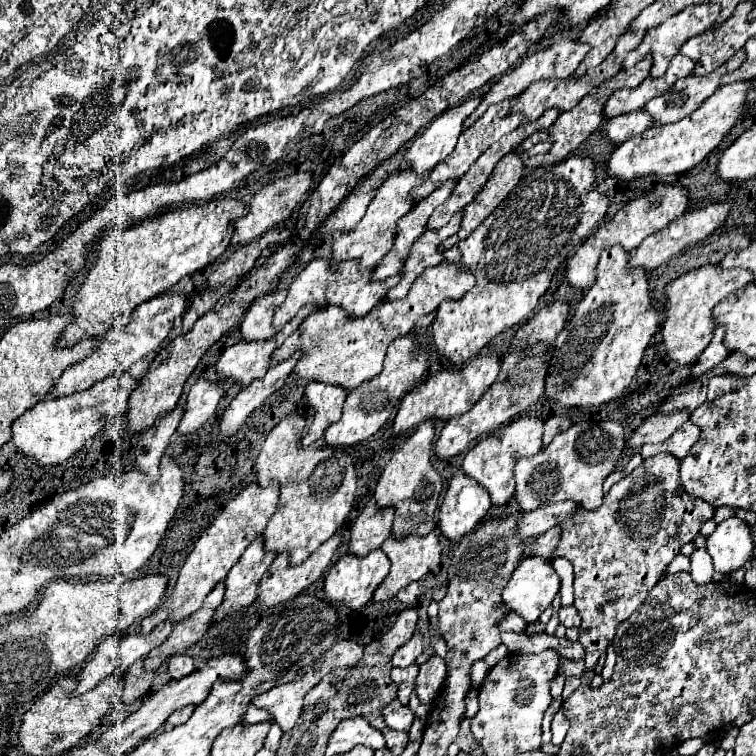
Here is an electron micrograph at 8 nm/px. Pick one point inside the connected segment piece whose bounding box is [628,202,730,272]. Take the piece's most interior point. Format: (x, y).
(692, 227)

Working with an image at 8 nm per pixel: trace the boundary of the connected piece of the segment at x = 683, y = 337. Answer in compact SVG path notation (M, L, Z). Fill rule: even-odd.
M702 266L666 284L664 288L666 320L662 324L662 344L666 348L666 358L678 364L694 362L712 338L714 332L712 308L748 282L752 282L752 274L748 270L720 270L718 266Z

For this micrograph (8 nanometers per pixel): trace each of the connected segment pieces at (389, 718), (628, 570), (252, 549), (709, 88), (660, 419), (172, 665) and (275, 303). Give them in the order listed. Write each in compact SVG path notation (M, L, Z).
M394 700L392 704L388 704L384 710L382 710L382 716L384 716L384 722L388 728L392 730L398 730L398 732L408 732L412 722L414 722L414 714L410 712L408 706L402 706L398 700Z
M656 454L642 462L642 470L634 470L630 476L616 482L602 498L602 506L596 510L578 508L566 522L560 522L562 536L558 546L552 550L550 560L562 556L574 566L574 606L582 616L580 642L586 648L586 670L594 670L602 652L606 652L610 640L620 622L628 620L646 600L648 592L664 576L668 564L680 554L680 548L692 542L702 522L714 516L714 506L700 498L692 498L684 492L678 478L680 460L672 454Z
M258 536L228 572L224 582L226 584L224 600L216 608L214 620L222 620L228 612L234 612L236 608L242 606L250 606L256 600L258 582L274 560L274 552L266 552L262 546L264 546L262 536Z
M744 50L736 52L726 64L706 76L688 76L678 80L666 94L652 98L644 110L654 118L654 126L664 126L670 122L678 122L690 112L694 112L708 96L718 90L718 80L722 74L736 70L744 62Z
M678 410L674 414L652 414L628 440L628 446L642 446L646 442L664 442L670 438L686 420L690 418L688 410Z
M172 656L168 662L168 672L174 680L180 680L180 678L192 674L194 670L196 670L196 666L190 656Z
M278 290L256 298L256 302L248 308L244 322L240 324L240 338L246 338L246 342L272 338L276 334L276 328L272 328L272 314L284 302L284 296L286 290Z

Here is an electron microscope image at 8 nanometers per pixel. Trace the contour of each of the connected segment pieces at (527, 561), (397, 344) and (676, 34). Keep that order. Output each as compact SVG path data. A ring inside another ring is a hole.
M524 558L502 590L502 602L532 624L552 604L558 588L560 578L548 560Z
M414 334L394 340L388 346L388 352L384 358L384 370L376 378L366 380L358 388L348 392L342 418L326 428L326 434L324 434L326 444L350 446L376 434L378 432L376 428L382 428L382 424L386 424L386 420L392 416L392 412L396 410L404 394L408 394L416 386L416 382L422 380L426 372L426 362L428 362L428 344L416 344Z
M696 4L696 6L690 6L690 8L682 10L680 14L674 14L672 18L668 18L668 20L662 22L660 26L652 28L650 32L646 32L644 42L642 42L638 48L634 48L634 50L626 56L626 60L624 60L624 64L622 64L622 70L628 68L628 66L634 66L636 62L640 62L642 58L646 58L646 54L652 54L654 66L650 68L650 78L662 78L662 74L666 72L666 68L668 68L672 56L678 54L678 48L680 48L688 38L692 38L692 36L696 36L696 34L702 34L706 28L710 28L710 24L712 24L716 18L718 18L718 6L710 6L710 4Z

